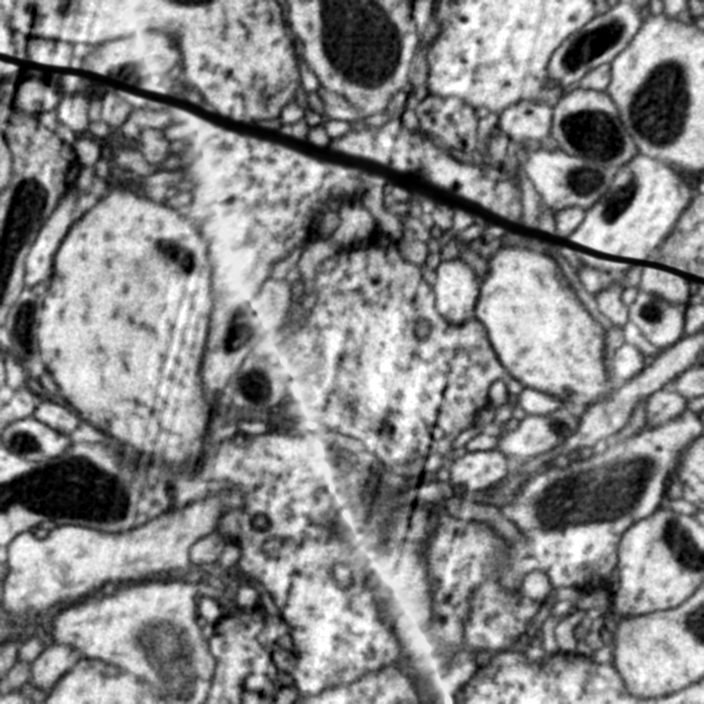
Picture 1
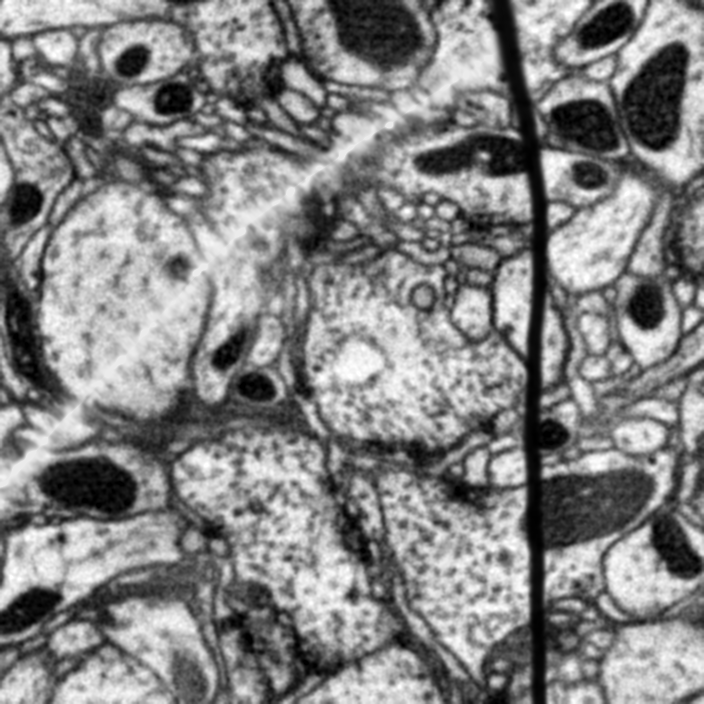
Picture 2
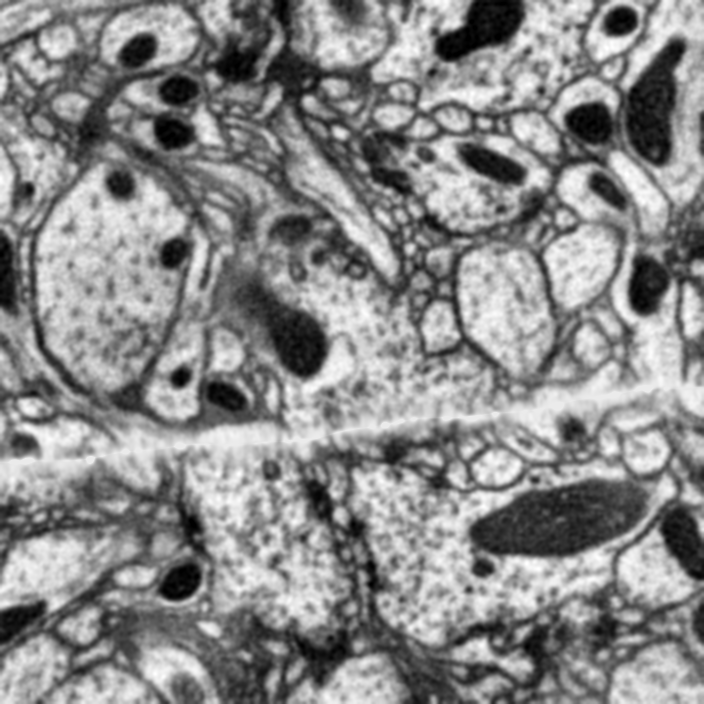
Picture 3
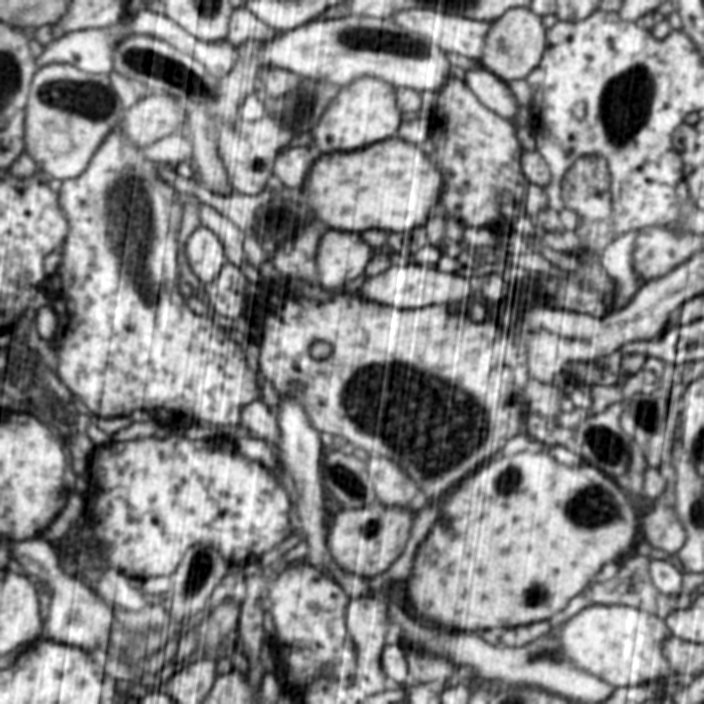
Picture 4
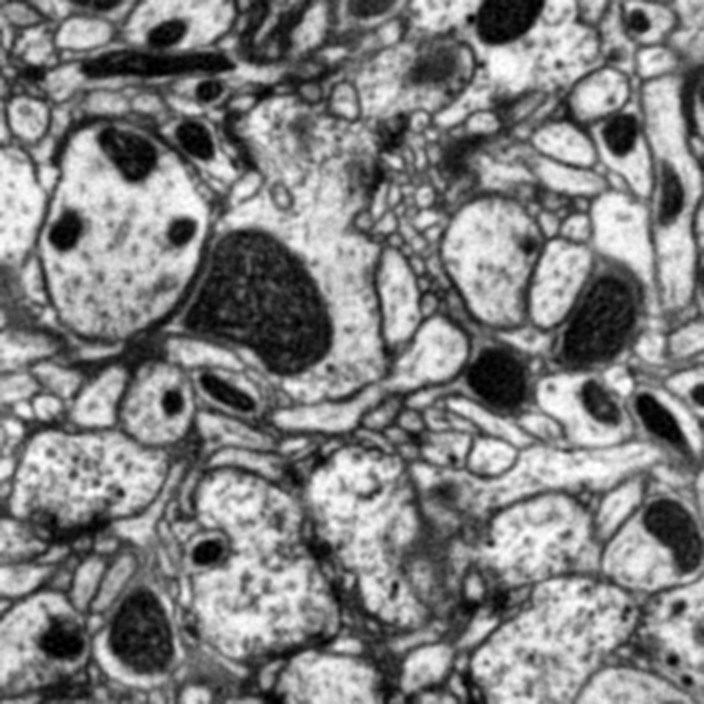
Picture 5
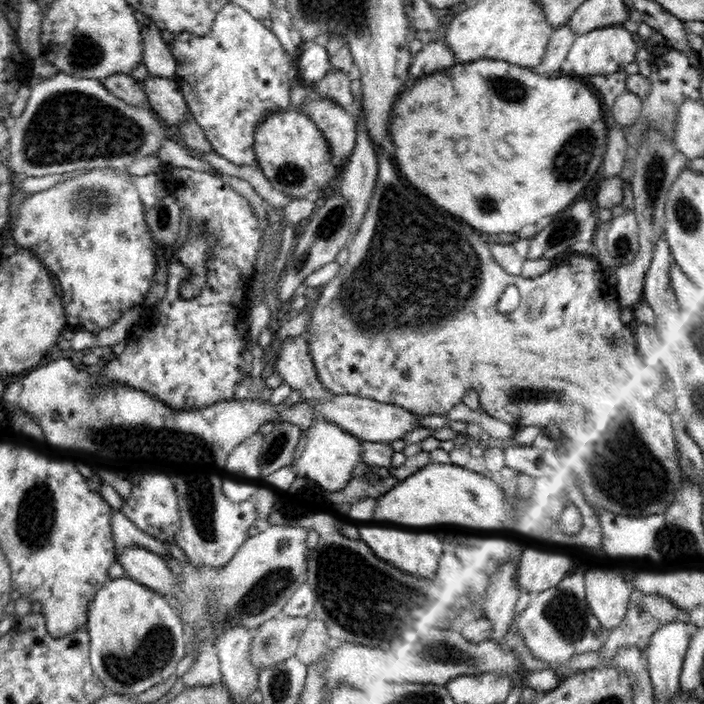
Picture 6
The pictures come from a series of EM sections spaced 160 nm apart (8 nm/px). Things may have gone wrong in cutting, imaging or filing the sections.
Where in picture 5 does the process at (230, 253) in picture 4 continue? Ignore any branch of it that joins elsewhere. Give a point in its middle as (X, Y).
(436, 420)

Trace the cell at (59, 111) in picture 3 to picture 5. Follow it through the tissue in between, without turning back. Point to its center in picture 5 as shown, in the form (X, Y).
(100, 104)

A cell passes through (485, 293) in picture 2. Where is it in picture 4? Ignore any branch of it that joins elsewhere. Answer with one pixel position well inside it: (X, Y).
(341, 257)

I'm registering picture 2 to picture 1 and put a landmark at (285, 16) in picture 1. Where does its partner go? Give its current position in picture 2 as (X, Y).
(293, 17)

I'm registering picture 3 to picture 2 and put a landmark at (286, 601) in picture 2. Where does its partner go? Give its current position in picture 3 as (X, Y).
(279, 606)

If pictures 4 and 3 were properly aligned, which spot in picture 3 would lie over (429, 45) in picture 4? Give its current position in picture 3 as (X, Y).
(613, 186)

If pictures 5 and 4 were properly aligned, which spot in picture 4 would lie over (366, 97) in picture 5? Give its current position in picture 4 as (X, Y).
(590, 262)

